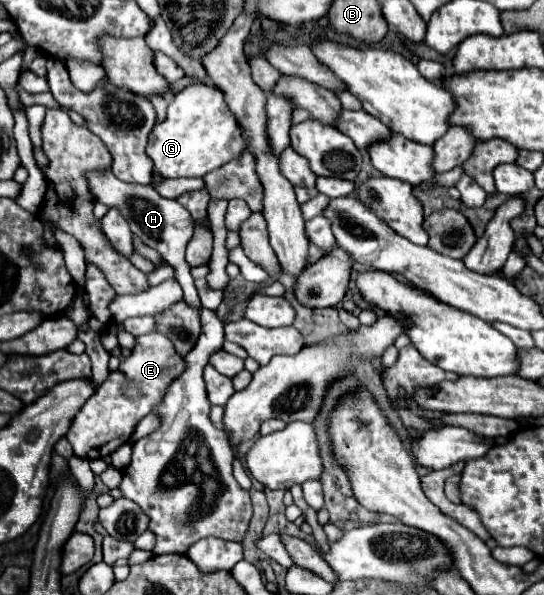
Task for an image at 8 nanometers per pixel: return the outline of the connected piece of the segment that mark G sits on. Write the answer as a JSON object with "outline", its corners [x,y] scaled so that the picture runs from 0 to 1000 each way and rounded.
{"outline":[[[353,139],[324,156],[309,176],[301,207],[287,207],[268,257],[283,271],[283,287],[309,297],[375,297],[379,291],[441,264],[456,250],[449,217],[412,170],[412,156],[390,139]]]}

